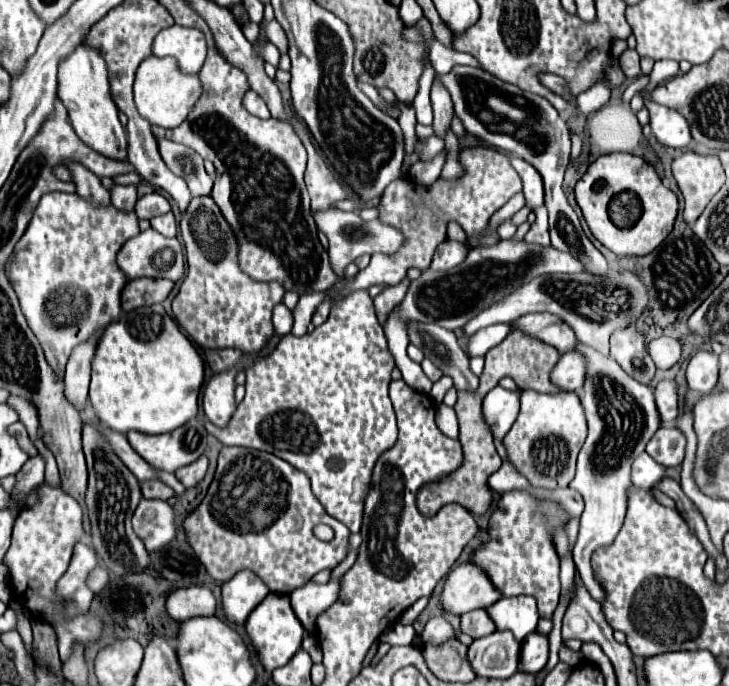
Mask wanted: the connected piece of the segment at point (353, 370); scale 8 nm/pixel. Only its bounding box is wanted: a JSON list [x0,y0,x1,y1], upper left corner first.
[214,290,398,534]

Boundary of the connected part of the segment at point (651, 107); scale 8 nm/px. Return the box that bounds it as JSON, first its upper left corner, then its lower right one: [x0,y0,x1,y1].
[644,100,692,148]

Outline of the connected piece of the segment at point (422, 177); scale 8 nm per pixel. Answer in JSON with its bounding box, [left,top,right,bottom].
[410,148,445,186]

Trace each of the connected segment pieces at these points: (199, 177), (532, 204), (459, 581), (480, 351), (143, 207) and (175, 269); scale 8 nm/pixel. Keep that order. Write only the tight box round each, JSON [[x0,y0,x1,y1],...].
[[158,140,212,196],[510,156,544,210],[440,564,500,616],[468,324,510,358],[136,192,170,218],[116,230,184,282]]

